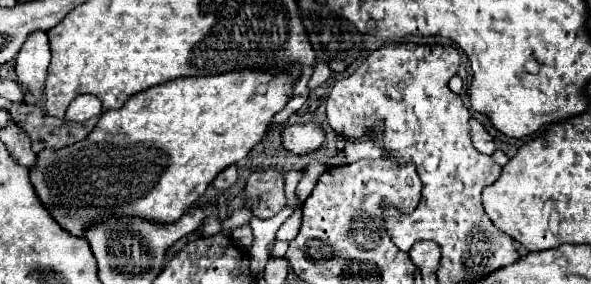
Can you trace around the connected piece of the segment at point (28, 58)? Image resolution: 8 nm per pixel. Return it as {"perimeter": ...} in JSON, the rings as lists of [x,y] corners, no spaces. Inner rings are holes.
{"perimeter":[[[34,32],[16,56],[16,74],[20,82],[40,100],[50,64],[50,46],[46,32]]]}

